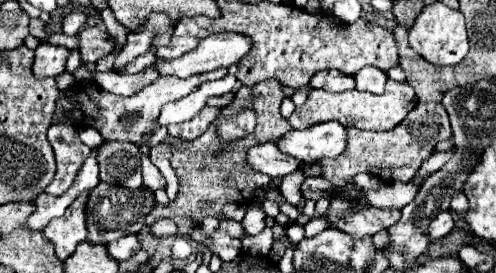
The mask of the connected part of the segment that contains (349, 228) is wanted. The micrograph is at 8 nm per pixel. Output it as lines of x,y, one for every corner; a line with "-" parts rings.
336,194
326,212
330,220
328,228
342,230
350,234
354,240
362,240
370,234
376,234
384,228
390,228
400,220
400,210
396,208
374,208
358,200
350,200
348,196

